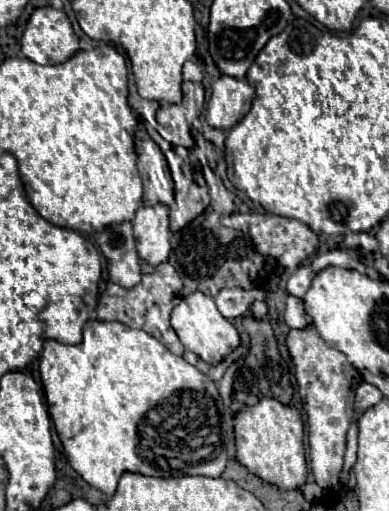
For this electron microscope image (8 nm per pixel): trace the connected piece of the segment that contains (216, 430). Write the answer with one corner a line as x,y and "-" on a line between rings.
88,321
84,325
82,343
62,345
52,339
44,343
40,375
48,411
68,455
68,463
88,485
102,493
112,495
124,471
152,477
220,477
224,473
228,451
222,439
224,405
218,387
202,371
170,353
146,331
130,329
118,321

